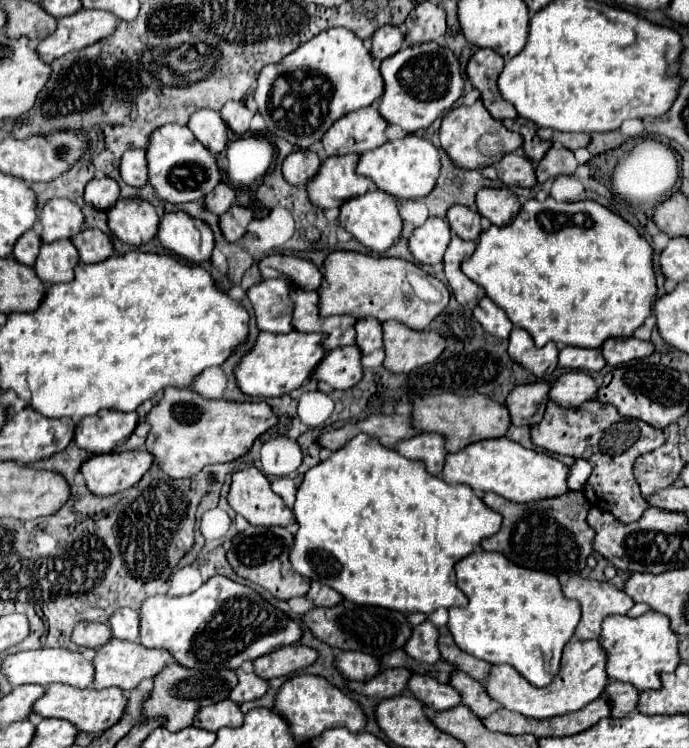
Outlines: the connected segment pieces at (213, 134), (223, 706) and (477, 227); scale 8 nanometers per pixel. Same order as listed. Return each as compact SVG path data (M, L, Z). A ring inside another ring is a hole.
M197 110L187 126L195 134L195 138L213 154L221 154L229 144L229 128L223 122L221 114L215 110Z
M221 700L219 704L211 704L207 708L201 708L195 714L193 726L203 728L209 732L217 732L223 726L237 728L243 724L243 712L233 700Z
M453 204L447 212L451 230L463 240L477 240L481 234L481 214L463 204Z

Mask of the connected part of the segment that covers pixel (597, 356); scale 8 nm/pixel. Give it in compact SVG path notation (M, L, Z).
M565 346L559 352L559 366L565 370L577 370L577 368L591 368L591 366L605 366L605 358L601 350L589 350L589 348L577 348L577 346Z

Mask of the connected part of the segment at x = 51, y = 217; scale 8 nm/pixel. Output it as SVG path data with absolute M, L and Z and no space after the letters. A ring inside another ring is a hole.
M49 200L39 216L39 222L43 226L41 238L43 242L55 242L55 240L69 240L79 230L85 228L85 216L79 208L79 204L71 200Z

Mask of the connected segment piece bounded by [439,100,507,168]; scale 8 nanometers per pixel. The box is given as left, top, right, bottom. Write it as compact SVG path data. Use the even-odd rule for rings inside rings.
M477 100L473 106L459 106L459 108L453 108L445 118L443 118L443 124L441 124L441 130L439 130L439 138L441 138L441 146L443 150L451 156L451 160L461 166L461 168L479 168L479 166L489 166L493 162L493 158L489 156L483 156L479 150L477 150L477 142L483 134L499 134L501 132L507 132L507 128L495 120L483 106L481 100Z

